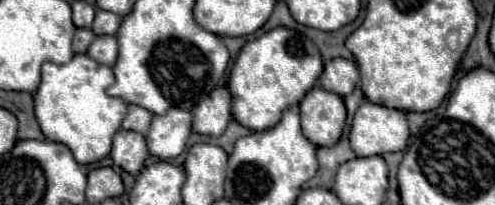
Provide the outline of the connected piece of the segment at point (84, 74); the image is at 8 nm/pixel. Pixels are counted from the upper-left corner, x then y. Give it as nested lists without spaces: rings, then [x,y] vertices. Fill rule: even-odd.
[[[76,54],[68,64],[54,64],[44,62],[42,64],[42,82],[34,96],[34,112],[36,120],[42,128],[42,134],[52,142],[66,144],[78,164],[92,164],[102,160],[112,150],[112,136],[120,130],[120,124],[126,116],[128,104],[120,98],[112,98],[106,94],[106,88],[114,84],[114,74],[110,66],[102,66],[94,62],[88,54]]]

